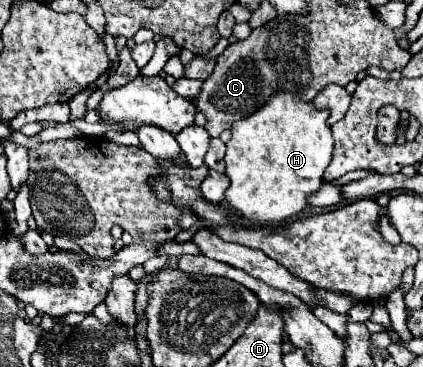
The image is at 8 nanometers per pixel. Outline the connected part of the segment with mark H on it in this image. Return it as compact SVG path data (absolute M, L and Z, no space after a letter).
M278 90L276 94L272 94L272 98L268 98L270 102L266 102L262 108L258 108L254 114L234 122L234 128L232 128L232 138L230 142L226 144L226 176L230 178L230 188L226 190L226 204L238 214L238 216L244 216L248 222L254 222L254 224L278 224L278 222L284 222L284 220L290 220L292 216L298 216L304 208L306 208L306 198L318 190L322 186L322 174L326 170L326 166L330 164L332 160L332 150L334 150L334 138L332 138L332 132L330 132L330 126L328 126L328 116L330 112L328 110L318 110L312 102L302 102L296 94L292 92L286 92L286 90Z

